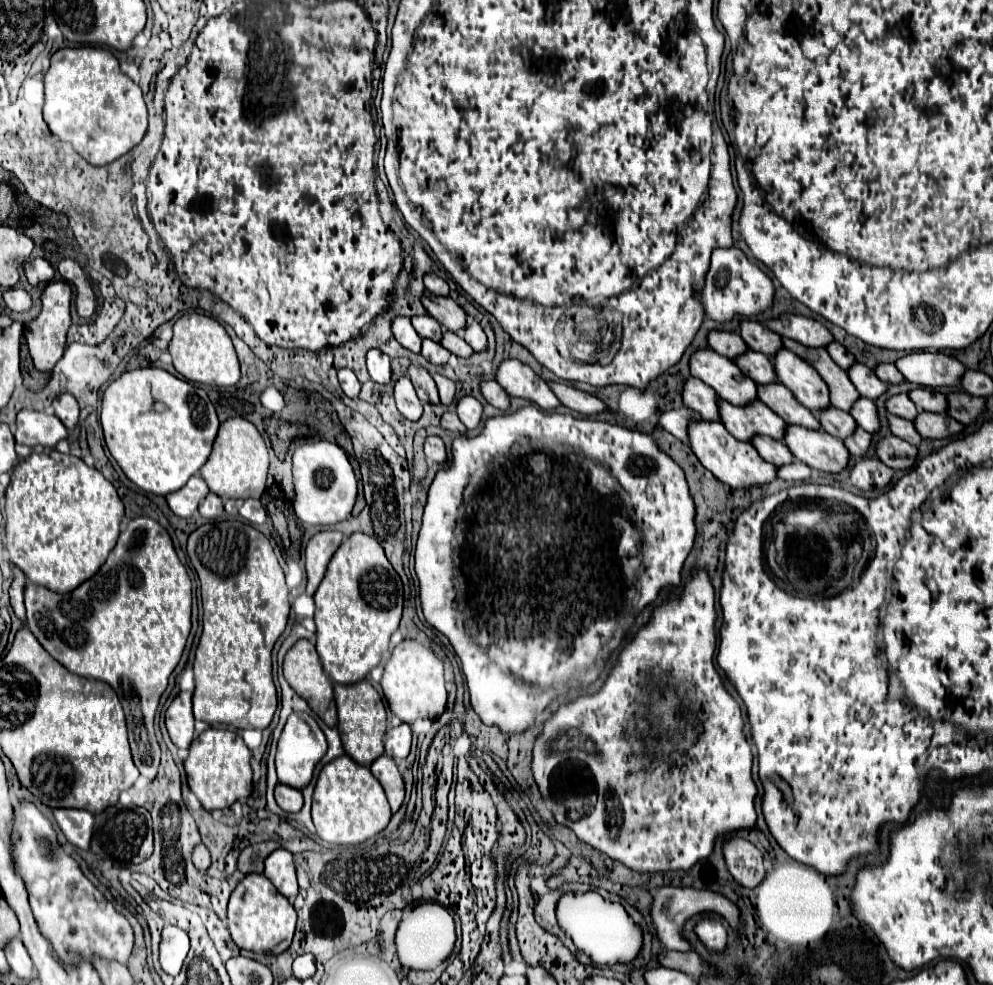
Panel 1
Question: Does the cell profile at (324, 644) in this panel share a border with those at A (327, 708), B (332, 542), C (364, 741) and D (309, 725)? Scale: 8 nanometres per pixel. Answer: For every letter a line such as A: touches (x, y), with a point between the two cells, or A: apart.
A: touches (321, 663)
B: touches (327, 566)
C: touches (348, 683)
D: apart

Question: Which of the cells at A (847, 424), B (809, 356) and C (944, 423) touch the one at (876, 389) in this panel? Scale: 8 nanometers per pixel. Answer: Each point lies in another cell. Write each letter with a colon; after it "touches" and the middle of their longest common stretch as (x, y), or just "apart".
A: apart
B: touches (852, 383)
C: apart

